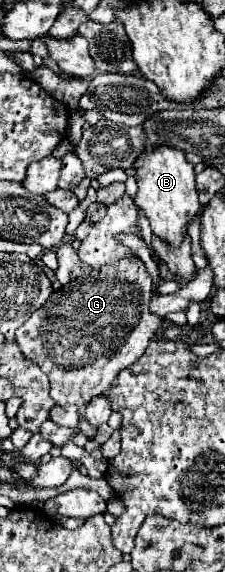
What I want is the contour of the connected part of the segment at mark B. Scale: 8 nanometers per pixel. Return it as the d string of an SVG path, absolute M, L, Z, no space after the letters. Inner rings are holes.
M156 147L142 151L132 165L136 169L138 195L134 203L146 213L152 225L152 233L166 243L182 243L186 235L186 223L200 211L198 193L194 187L194 165L188 163L186 153L174 147Z

